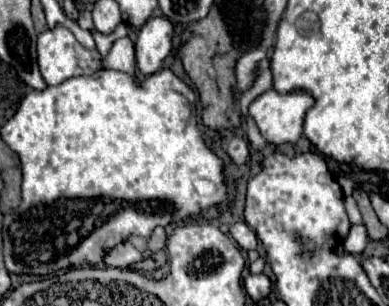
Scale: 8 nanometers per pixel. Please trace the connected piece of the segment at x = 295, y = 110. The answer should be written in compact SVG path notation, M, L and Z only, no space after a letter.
M270 89L250 103L250 115L268 143L296 143L304 131L304 115L312 105L314 97L306 91L282 95Z

